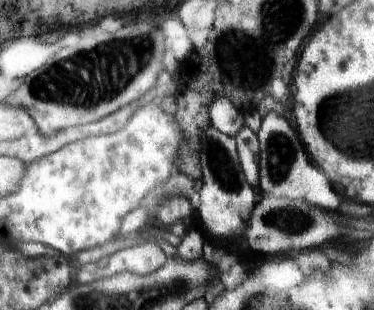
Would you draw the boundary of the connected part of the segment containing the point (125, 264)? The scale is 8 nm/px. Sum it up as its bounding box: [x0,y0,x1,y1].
[97,240,169,278]

